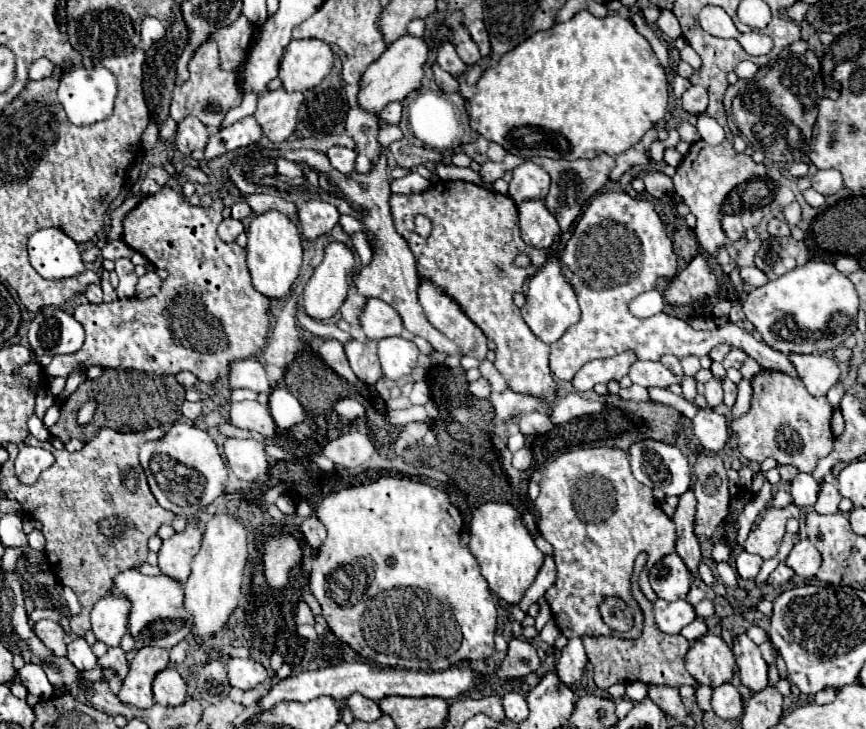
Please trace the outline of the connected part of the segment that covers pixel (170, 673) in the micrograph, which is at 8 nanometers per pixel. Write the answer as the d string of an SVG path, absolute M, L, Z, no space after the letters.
M167 668L155 676L153 696L155 696L155 702L163 706L179 706L189 698L185 680L173 668Z

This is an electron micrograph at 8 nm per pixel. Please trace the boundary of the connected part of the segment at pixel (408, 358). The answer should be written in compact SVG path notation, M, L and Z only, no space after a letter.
M383 338L379 340L379 360L383 374L389 380L399 380L417 368L419 348L403 338Z

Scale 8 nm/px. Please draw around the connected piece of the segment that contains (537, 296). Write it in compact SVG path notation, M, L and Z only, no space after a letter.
M553 252L553 256L547 260L547 264L529 280L529 290L527 290L527 302L521 308L521 316L529 330L543 340L545 344L553 344L563 336L563 332L579 322L579 304L575 298L573 288L565 282L559 266L559 254Z

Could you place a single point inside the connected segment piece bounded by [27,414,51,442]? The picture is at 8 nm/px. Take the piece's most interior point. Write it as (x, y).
(36, 427)

